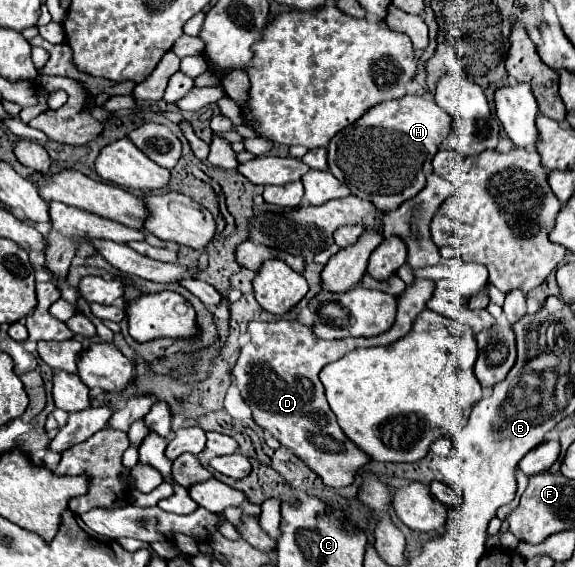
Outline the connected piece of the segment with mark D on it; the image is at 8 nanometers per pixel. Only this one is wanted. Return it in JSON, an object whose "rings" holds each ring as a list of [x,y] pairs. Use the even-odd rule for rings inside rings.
{"rings":[[[416,279],[412,287],[408,287],[398,297],[398,315],[396,323],[390,331],[380,333],[376,337],[346,337],[346,339],[320,339],[316,337],[310,327],[302,327],[298,321],[270,321],[258,323],[252,321],[248,325],[250,341],[242,347],[232,375],[236,379],[236,387],[242,399],[252,409],[254,421],[264,429],[270,431],[282,447],[290,449],[298,455],[308,467],[314,469],[322,477],[328,487],[346,487],[354,481],[356,473],[370,461],[346,435],[336,423],[332,409],[326,403],[324,387],[318,379],[318,373],[324,365],[344,357],[348,351],[358,347],[380,347],[398,341],[410,329],[414,319],[422,309],[426,309],[428,299],[434,293],[434,281]]]}

